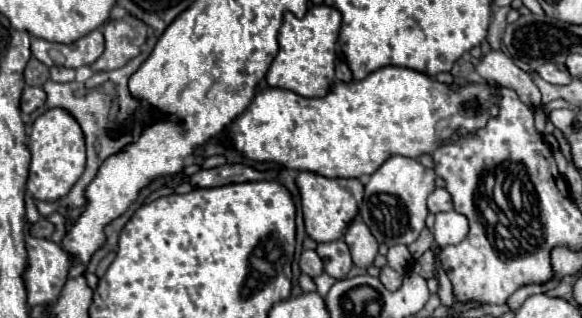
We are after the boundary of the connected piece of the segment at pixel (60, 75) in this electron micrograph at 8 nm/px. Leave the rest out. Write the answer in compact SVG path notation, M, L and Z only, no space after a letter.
M53 66L51 68L51 80L55 80L55 82L71 82L71 80L75 80L75 70Z

